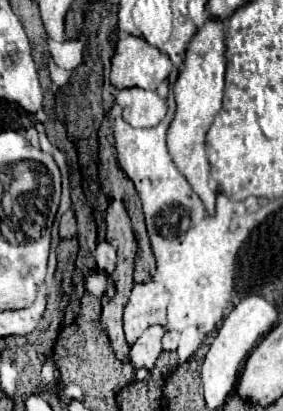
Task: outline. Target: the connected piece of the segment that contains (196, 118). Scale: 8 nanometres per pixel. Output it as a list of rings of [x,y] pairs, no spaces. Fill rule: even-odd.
[[[209,17],[187,45],[187,57],[179,79],[173,87],[177,111],[167,131],[167,147],[177,169],[187,177],[193,191],[201,197],[207,211],[215,211],[215,191],[209,185],[209,159],[205,153],[205,135],[213,123],[213,117],[221,109],[225,77],[225,25],[217,17]]]

